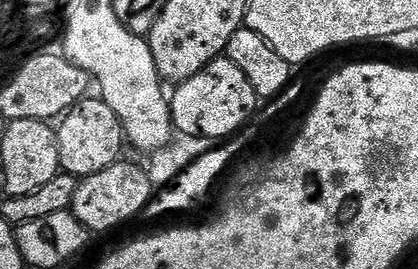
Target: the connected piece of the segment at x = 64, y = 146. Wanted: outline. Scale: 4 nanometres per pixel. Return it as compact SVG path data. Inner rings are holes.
M92 100L79 101L69 109L56 129L61 170L81 179L98 175L98 171L106 171L106 167L121 160L123 153L120 152L126 149L124 124L120 122L118 115L110 111L110 107L104 100Z

